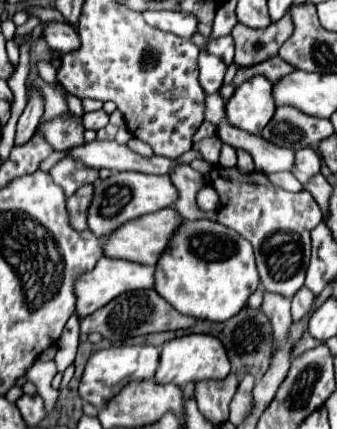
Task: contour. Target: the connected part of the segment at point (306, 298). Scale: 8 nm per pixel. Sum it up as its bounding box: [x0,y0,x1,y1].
[292,287,314,321]

